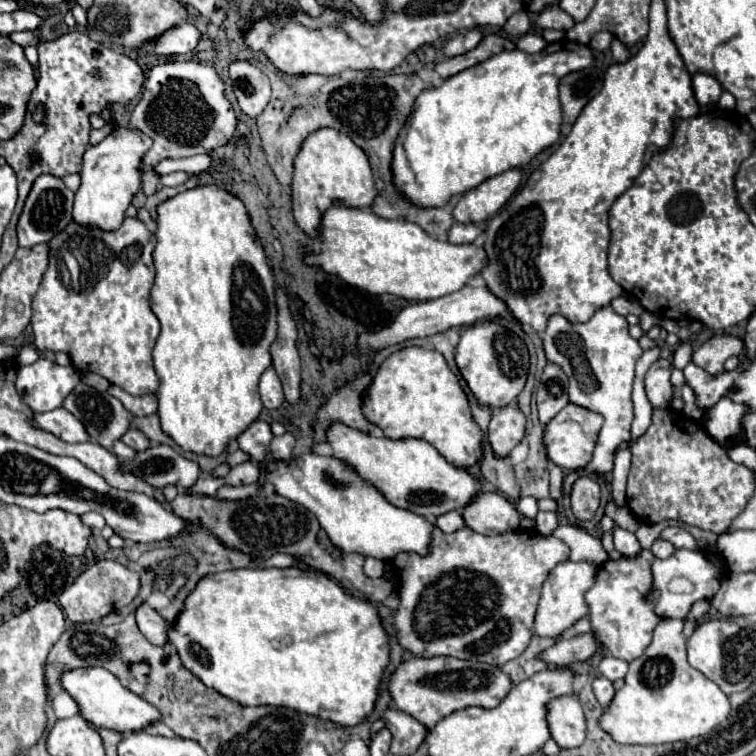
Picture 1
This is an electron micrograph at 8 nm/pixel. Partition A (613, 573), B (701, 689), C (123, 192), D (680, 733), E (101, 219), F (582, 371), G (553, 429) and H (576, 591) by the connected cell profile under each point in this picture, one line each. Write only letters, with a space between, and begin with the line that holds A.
A
B D
C E
F
G
H

